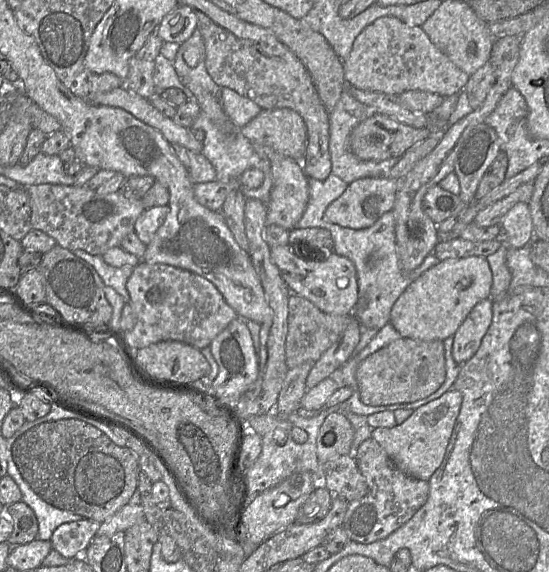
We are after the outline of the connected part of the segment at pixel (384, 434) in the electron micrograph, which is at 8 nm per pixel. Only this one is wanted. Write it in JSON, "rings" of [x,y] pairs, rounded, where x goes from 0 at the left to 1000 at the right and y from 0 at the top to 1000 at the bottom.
{"rings":[[[823,677],[809,691],[754,717],[734,740],[714,748],[679,750],[678,766],[698,783],[723,820],[752,836],[778,841],[805,808],[812,780],[831,743],[840,706],[840,687]]]}

